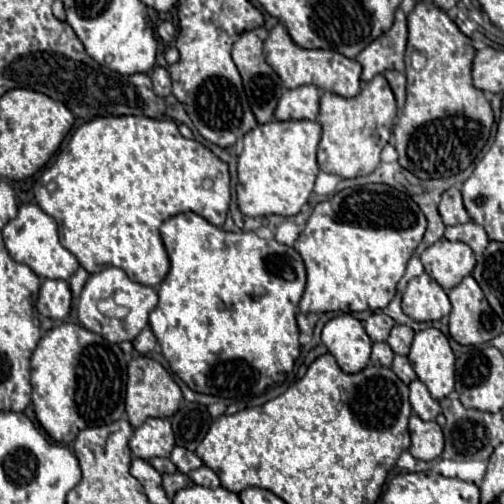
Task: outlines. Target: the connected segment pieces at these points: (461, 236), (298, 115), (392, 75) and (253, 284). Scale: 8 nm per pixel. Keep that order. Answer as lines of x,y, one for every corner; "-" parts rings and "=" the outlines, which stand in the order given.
470,221
464,225
454,225
454,227
446,227
446,235
448,241
462,241
466,245
472,247
474,253
482,253
488,245
488,235
484,231
482,225
=
302,85
296,89
288,89
278,101
274,115
278,121
290,121
290,119
312,121
318,115
318,99
320,99
320,91
314,85
=
386,71
384,77
388,79
388,83
390,83
392,91
394,91
394,97
396,97
396,103
398,103
398,111
402,111
404,99
406,99
406,75
398,73
398,71
=
180,213
180,215
174,215
174,217
166,219
160,227
160,235
162,235
164,247
166,247
168,257
170,257
170,271
168,271
166,279
162,281
162,285
158,289
160,301
158,301
156,309
150,313
150,327
156,335
156,339
158,339
158,343
162,345
162,355
170,363
170,369
192,391
206,393
206,395
216,395
216,397
224,397
224,399
238,399
238,401
260,395
266,387
276,383
280,377
284,381
286,375
292,371
294,361
300,355
300,343
298,343
300,331
298,331
298,325
296,325
296,311
298,311
298,301
302,297
302,291
306,287
306,267
304,267
302,257
298,255
298,251
294,251
294,247
278,243
276,239
262,239
254,231
242,231
242,233
224,231
224,229
208,223
204,217
200,217
196,213

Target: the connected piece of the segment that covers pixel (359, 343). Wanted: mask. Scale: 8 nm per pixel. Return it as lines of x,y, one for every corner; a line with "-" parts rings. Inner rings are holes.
348,313
338,315
324,325
322,341
346,373
358,373
370,361
372,339
364,325

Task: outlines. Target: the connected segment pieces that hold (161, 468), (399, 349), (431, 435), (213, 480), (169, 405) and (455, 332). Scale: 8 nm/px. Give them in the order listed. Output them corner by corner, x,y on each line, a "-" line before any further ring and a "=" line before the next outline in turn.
154,457
154,459
148,459
148,463
158,471
158,473
174,473
176,467
170,459
162,459
162,457
=
396,325
396,327
390,331
388,345
392,347
394,353
398,353
398,355
408,355
408,351
410,351
410,347
412,347
412,339
414,339
414,331
412,331
408,325
=
412,415
408,429
410,429
410,437
412,437
410,453
416,459
432,461
432,459
440,457
440,453
444,449
444,435
436,421
422,421
418,415
=
202,465
200,469
196,469
196,471
192,471
192,473
190,473
190,477
192,477
192,481
194,481
196,485
210,487
210,489
220,487
220,479
218,479
218,475
216,475
212,469
204,467
204,465
=
138,355
128,365
128,389
126,389
126,415
132,427
140,427
148,417
172,417
182,401
182,391
172,375
154,359
=
472,275
464,277
450,293
450,335
460,345
482,345
500,335
502,321
488,305

